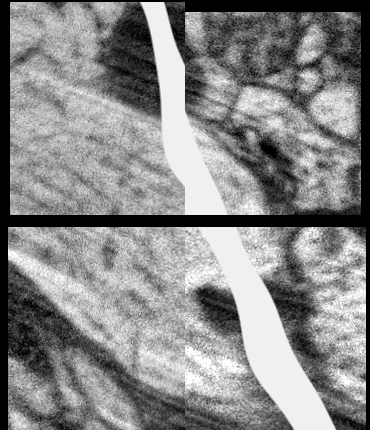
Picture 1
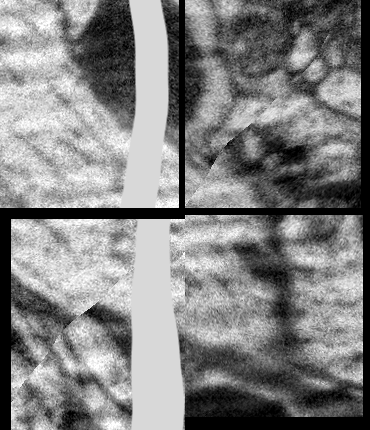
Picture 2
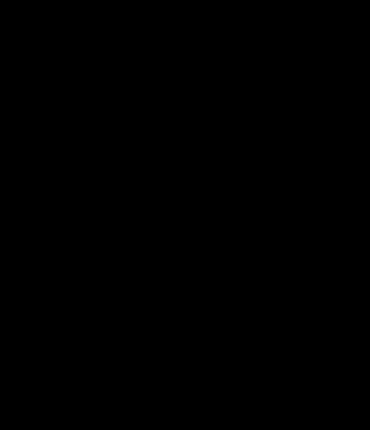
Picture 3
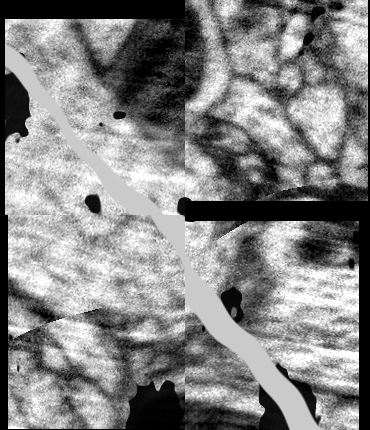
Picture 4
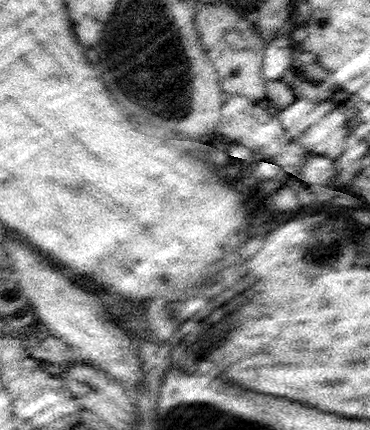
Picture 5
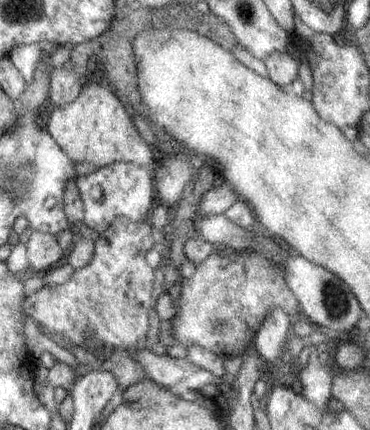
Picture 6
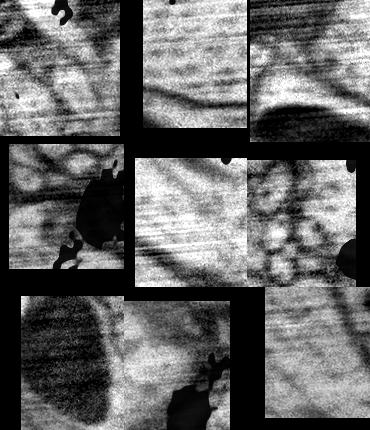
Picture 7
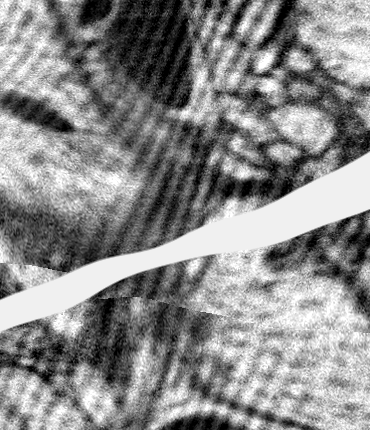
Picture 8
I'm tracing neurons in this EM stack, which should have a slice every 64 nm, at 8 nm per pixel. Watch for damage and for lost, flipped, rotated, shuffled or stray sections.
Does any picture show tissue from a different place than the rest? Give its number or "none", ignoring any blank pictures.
6

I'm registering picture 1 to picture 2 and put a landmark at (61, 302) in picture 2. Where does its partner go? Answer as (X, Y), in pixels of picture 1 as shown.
(76, 314)

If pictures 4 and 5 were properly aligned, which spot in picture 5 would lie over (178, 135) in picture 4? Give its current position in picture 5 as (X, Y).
(165, 120)

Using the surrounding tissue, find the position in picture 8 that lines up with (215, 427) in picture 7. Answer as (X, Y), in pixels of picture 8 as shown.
(219, 280)

